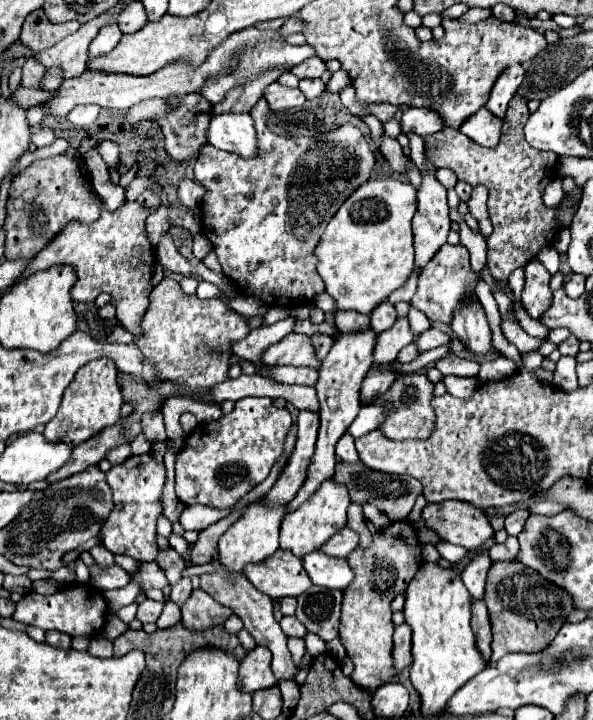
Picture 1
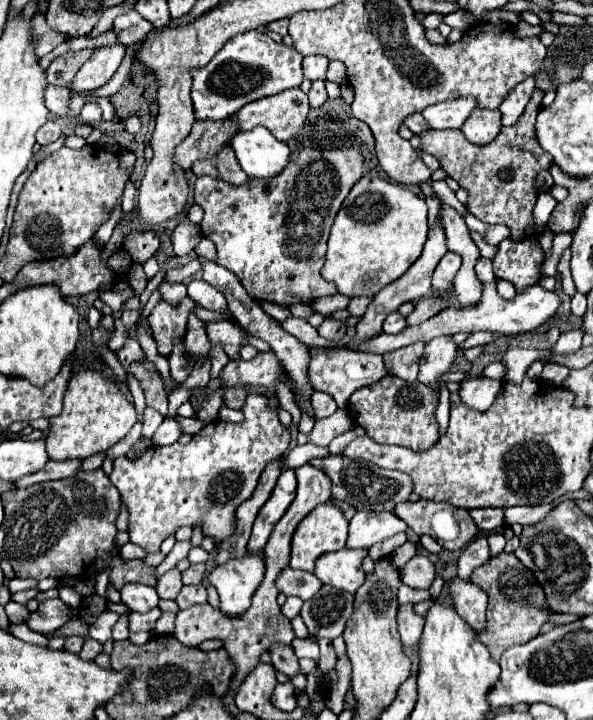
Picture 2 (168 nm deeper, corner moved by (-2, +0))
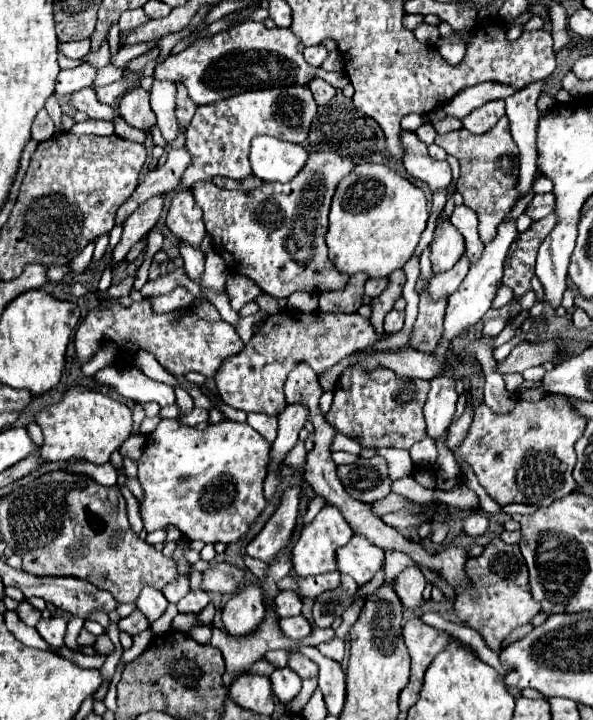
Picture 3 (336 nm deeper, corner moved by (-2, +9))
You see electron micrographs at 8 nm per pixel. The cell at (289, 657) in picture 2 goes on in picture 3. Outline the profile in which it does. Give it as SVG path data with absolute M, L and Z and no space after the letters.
M290 652L288 654L288 668L294 670L300 678L308 678L308 676L316 676L318 674L318 666L308 660L306 656L298 654L298 652Z

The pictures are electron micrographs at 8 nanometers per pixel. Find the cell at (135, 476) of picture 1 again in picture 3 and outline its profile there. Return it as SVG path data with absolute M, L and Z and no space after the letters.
M162 420L158 428L148 434L146 448L138 460L138 480L144 490L140 502L140 516L146 532L158 528L176 526L190 540L202 542L236 542L254 522L254 518L264 510L266 498L262 494L262 484L266 478L270 442L248 424L234 420L222 420L218 424L208 424L204 430L182 426L176 420Z

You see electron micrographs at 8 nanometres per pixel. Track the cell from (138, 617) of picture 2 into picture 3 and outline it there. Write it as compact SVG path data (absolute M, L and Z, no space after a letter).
M134 610L130 616L122 618L122 620L118 622L118 626L120 626L120 630L128 632L130 636L134 636L134 634L138 634L138 632L142 632L142 630L148 630L148 628L150 628L150 622L148 622L148 618L146 618L140 610Z

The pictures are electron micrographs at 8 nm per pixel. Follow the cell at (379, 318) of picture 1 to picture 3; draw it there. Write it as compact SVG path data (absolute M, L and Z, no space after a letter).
M390 310L384 318L384 330L394 334L394 332L402 330L402 326L404 326L404 312L402 310Z

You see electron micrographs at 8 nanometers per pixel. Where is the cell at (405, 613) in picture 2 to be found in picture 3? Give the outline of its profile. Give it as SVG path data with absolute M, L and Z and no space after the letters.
M408 566L402 570L394 582L394 590L402 600L404 608L418 608L422 602L422 590L426 588L426 578L418 566Z

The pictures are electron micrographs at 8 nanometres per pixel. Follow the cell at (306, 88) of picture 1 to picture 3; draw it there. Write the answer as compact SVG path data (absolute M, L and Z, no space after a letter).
M314 78L308 86L310 86L312 94L314 94L316 104L328 104L328 102L332 100L332 96L336 94L336 90L334 90L328 82L324 82L324 80L320 80L320 78Z

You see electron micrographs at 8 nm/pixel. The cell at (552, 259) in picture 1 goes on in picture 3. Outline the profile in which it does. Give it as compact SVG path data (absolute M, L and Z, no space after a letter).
M548 192L548 194L534 194L534 198L530 200L530 204L526 208L526 214L532 220L542 220L554 210L554 206L556 206L556 202L554 202L554 194L552 192Z

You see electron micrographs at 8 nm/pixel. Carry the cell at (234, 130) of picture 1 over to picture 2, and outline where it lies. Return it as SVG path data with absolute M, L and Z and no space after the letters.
M264 127L254 131L234 133L230 145L238 157L240 167L252 179L272 179L280 175L290 163L290 147L270 135Z

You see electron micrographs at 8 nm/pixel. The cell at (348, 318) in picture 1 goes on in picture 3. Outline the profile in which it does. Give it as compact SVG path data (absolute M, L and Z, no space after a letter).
M382 278L382 280L366 280L366 284L364 284L364 296L368 296L368 298L376 298L376 296L380 296L382 294L382 290L386 288L386 278Z

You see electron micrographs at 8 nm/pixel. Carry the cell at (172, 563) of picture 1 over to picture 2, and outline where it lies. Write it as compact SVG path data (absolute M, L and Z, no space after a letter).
M198 563L198 565L190 565L188 571L182 573L182 581L184 585L200 585L206 579L206 565Z

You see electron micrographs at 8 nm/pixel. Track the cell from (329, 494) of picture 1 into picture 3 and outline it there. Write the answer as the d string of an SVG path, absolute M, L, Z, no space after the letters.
M326 504L316 514L316 518L302 528L302 534L300 534L300 538L298 538L296 546L294 546L292 564L294 564L296 574L298 576L316 576L316 574L324 574L324 572L336 570L336 566L334 566L334 550L338 546L344 546L350 538L352 538L352 530L346 524L346 520L342 518L340 510L336 506Z

